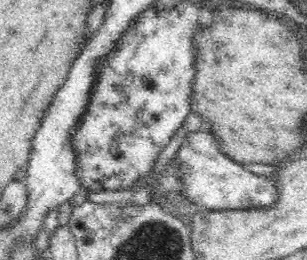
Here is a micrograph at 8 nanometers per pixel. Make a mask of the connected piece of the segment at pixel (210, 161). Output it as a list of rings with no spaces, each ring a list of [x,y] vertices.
[[[209,130],[191,131],[180,146],[175,159],[181,167],[181,178],[178,187],[193,203],[193,208],[209,211],[219,210],[255,210],[255,208],[271,208],[279,200],[279,191],[273,179],[265,175],[258,176],[245,169],[242,164],[230,159],[219,147],[219,139]]]

